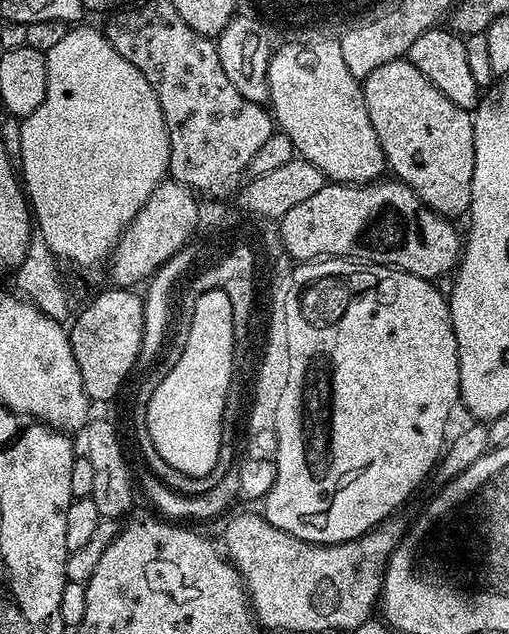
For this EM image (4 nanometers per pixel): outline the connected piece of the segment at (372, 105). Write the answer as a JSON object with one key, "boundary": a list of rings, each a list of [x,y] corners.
{"boundary":[[[405,57],[379,65],[379,69],[363,80],[363,90],[367,113],[371,117],[371,125],[375,125],[388,170],[438,215],[464,216],[469,209],[471,181],[475,173],[472,114],[443,97],[443,93],[439,93],[439,89],[435,89],[435,85],[431,85],[431,81],[427,81],[427,77],[423,77],[423,73],[419,73],[419,69],[415,69],[415,65],[411,65]]]}

